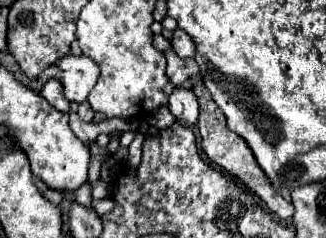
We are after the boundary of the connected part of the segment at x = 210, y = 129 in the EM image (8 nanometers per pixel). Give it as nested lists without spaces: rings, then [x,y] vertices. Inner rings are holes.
[[[194,76],[194,78],[190,78],[190,82],[192,82],[192,86],[194,86],[192,90],[194,90],[194,94],[196,94],[198,102],[200,102],[200,120],[198,120],[198,128],[200,128],[202,148],[204,148],[206,156],[208,156],[214,164],[218,164],[220,168],[224,168],[226,172],[230,172],[232,176],[240,178],[256,196],[260,196],[260,200],[270,208],[270,212],[272,212],[276,218],[280,218],[280,220],[292,218],[292,214],[294,214],[292,202],[284,200],[284,198],[280,196],[280,192],[270,186],[268,178],[262,174],[262,168],[258,166],[256,158],[252,156],[252,150],[250,150],[248,144],[244,142],[244,138],[238,136],[238,134],[234,134],[232,130],[228,130],[226,118],[222,118],[222,110],[218,110],[216,102],[210,98],[210,92],[206,90],[202,78],[200,78],[200,76]]]

